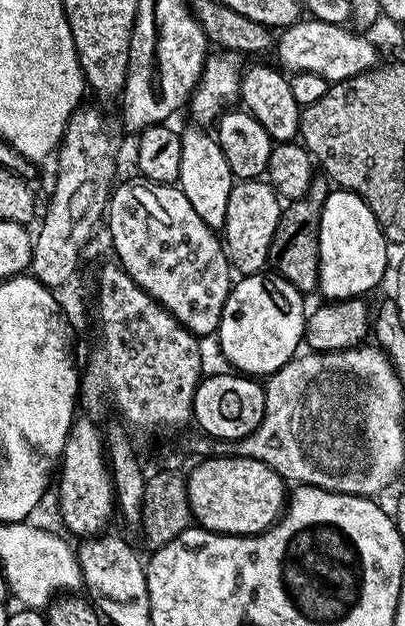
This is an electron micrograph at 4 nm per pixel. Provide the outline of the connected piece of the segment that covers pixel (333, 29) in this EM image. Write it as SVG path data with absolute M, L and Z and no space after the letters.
M299 19L294 25L281 30L276 41L277 64L291 74L315 73L328 82L343 81L375 68L380 58L369 41L369 36L347 27L345 24L333 25L315 19Z

